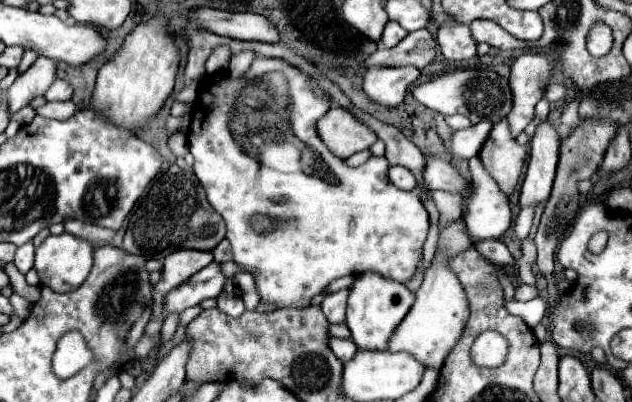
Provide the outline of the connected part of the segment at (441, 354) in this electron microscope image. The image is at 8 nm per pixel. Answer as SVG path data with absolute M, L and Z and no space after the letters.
M455 219L447 227L443 227L439 231L435 257L433 257L433 261L427 267L423 285L417 291L417 301L411 307L409 315L397 327L395 335L391 337L389 351L405 351L405 353L411 353L425 367L441 369L441 365L445 363L449 351L461 339L463 329L465 329L465 325L469 321L469 301L467 301L467 295L465 295L459 279L455 277L455 273L451 271L451 267L447 263L453 257L457 257L459 253L467 251L471 245L473 243L469 241L469 235L465 233L463 219Z

